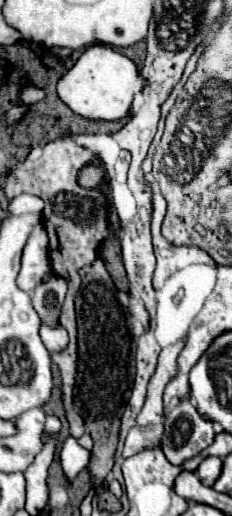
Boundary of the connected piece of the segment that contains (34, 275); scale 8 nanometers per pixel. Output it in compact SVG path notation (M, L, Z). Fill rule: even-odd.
M39 224L37 230L29 236L29 242L23 250L21 270L17 276L17 286L25 292L31 292L37 284L41 284L41 278L49 270L49 238L45 234L45 228Z

